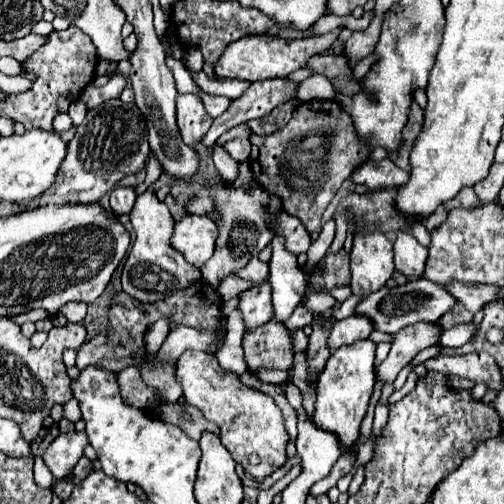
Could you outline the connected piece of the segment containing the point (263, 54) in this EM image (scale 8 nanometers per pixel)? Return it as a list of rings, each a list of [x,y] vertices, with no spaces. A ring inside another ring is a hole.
[[[342,26],[322,34],[322,36],[314,36],[314,38],[304,38],[300,42],[292,42],[292,40],[284,40],[280,36],[270,36],[270,34],[256,34],[256,36],[244,36],[240,40],[236,40],[234,44],[230,44],[224,54],[220,56],[218,64],[214,66],[214,72],[220,78],[240,78],[240,80],[266,80],[266,78],[278,78],[278,76],[288,76],[290,72],[304,68],[306,62],[314,56],[314,54],[322,54],[326,52],[336,40],[338,34],[342,32]]]

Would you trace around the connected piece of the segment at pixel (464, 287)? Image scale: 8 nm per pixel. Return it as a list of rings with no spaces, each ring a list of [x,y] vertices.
[[[452,282],[448,284],[448,292],[456,296],[470,312],[478,312],[484,304],[498,300],[498,286],[482,286],[482,284],[464,284],[464,282]]]

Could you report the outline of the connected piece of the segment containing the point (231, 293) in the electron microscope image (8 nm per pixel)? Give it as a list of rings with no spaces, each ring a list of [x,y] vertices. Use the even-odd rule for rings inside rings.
[[[231,274],[222,281],[218,288],[218,292],[221,300],[224,302],[232,299],[240,292],[252,287],[252,283],[245,282],[245,280],[237,277],[235,274]]]

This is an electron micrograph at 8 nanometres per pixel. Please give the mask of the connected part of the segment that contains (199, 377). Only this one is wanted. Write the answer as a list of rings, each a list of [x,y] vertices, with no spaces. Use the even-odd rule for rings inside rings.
[[[186,350],[176,362],[176,380],[184,390],[184,400],[196,406],[206,420],[218,424],[222,444],[248,474],[266,478],[286,462],[288,434],[280,408],[270,396],[242,384],[238,374],[222,370],[216,354]]]

